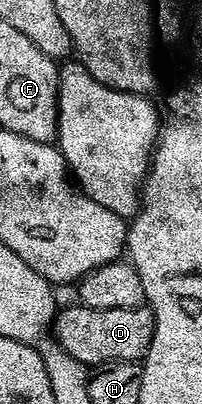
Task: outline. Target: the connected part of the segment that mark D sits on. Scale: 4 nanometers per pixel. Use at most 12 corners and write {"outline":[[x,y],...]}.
{"outline":[[148,306],[55,315],[52,336],[82,364],[138,362]]}

